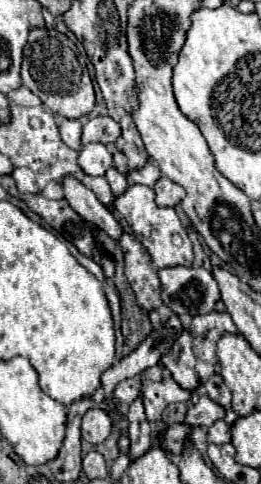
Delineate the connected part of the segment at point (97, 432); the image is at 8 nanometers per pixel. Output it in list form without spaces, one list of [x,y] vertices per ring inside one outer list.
[[[92,408],[82,418],[82,438],[90,444],[104,442],[112,432],[112,420],[102,408]]]

